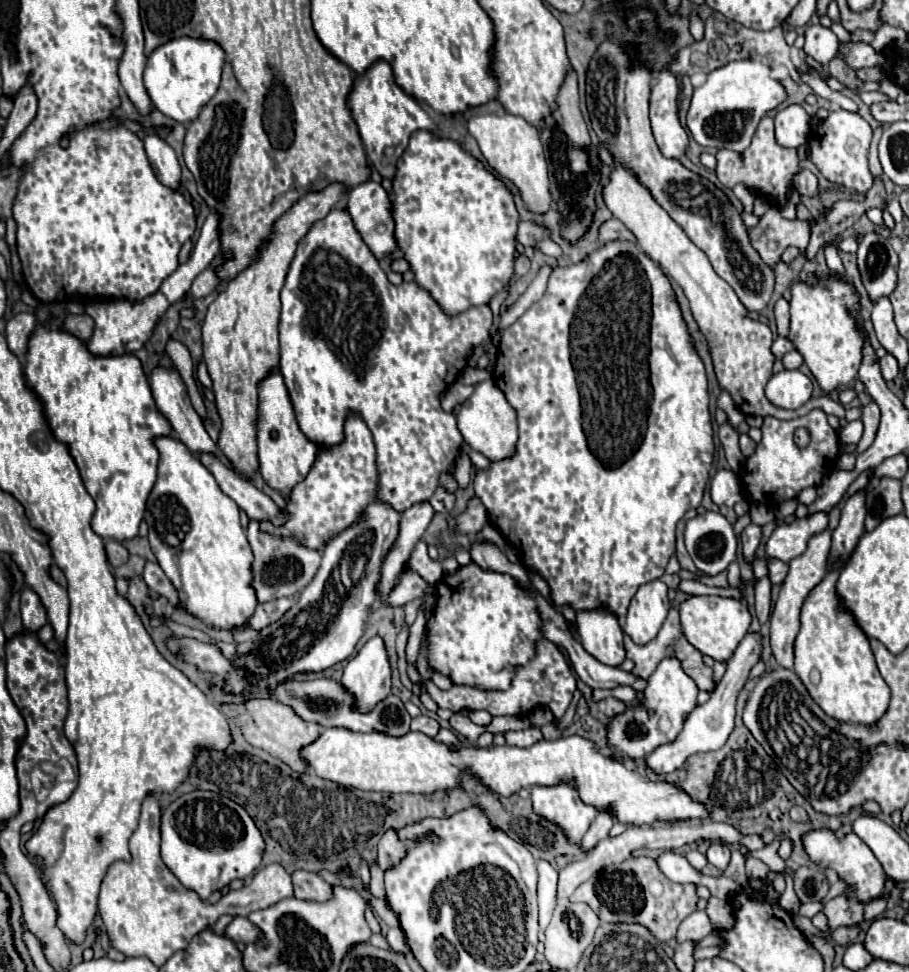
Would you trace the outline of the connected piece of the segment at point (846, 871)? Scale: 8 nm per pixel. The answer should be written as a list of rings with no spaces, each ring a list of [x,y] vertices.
[[[812,830],[804,836],[804,848],[812,862],[822,864],[824,868],[834,868],[838,872],[840,880],[854,886],[854,890],[846,892],[848,896],[854,896],[860,902],[868,902],[870,898],[876,898],[882,894],[886,874],[884,874],[882,866],[878,864],[878,860],[874,858],[874,854],[870,852],[870,848],[856,834],[838,838],[832,830]]]

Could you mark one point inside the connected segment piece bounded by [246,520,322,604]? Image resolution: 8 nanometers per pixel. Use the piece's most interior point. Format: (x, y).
(282, 567)

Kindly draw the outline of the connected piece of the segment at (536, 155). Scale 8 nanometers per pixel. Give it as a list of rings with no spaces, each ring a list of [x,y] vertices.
[[[508,112],[502,114],[478,114],[468,120],[468,132],[480,144],[480,150],[488,162],[488,166],[500,174],[502,178],[512,180],[526,206],[532,212],[544,214],[550,206],[550,192],[548,192],[548,168],[542,150],[542,142],[538,138],[538,130],[526,122],[522,116],[514,116]]]

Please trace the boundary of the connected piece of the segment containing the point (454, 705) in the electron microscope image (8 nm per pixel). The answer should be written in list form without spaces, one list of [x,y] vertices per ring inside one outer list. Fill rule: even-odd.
[[[542,638],[536,648],[538,648],[536,658],[528,666],[516,670],[512,688],[508,692],[484,692],[484,690],[466,688],[466,686],[452,686],[450,690],[440,690],[434,684],[430,688],[430,682],[426,682],[428,694],[434,698],[434,702],[440,708],[448,708],[452,712],[460,712],[466,708],[466,710],[488,710],[492,716],[510,714],[510,716],[522,718],[522,716],[528,716],[528,712],[532,712],[532,708],[536,706],[550,706],[554,716],[562,718],[568,704],[572,702],[572,694],[576,690],[576,676],[554,642]]]

